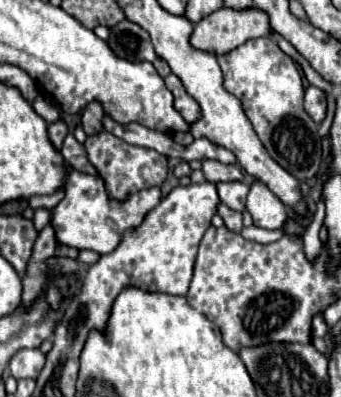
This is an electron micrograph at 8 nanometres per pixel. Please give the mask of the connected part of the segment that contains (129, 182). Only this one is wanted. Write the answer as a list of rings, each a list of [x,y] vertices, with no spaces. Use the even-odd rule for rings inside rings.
[[[101,131],[97,135],[87,137],[85,151],[87,151],[89,163],[99,171],[111,197],[115,197],[115,199],[123,199],[127,193],[135,193],[135,191],[147,189],[147,187],[161,185],[169,171],[169,165],[157,165],[157,155],[153,149],[127,145],[125,141],[121,141],[119,137],[115,137],[109,131]]]

